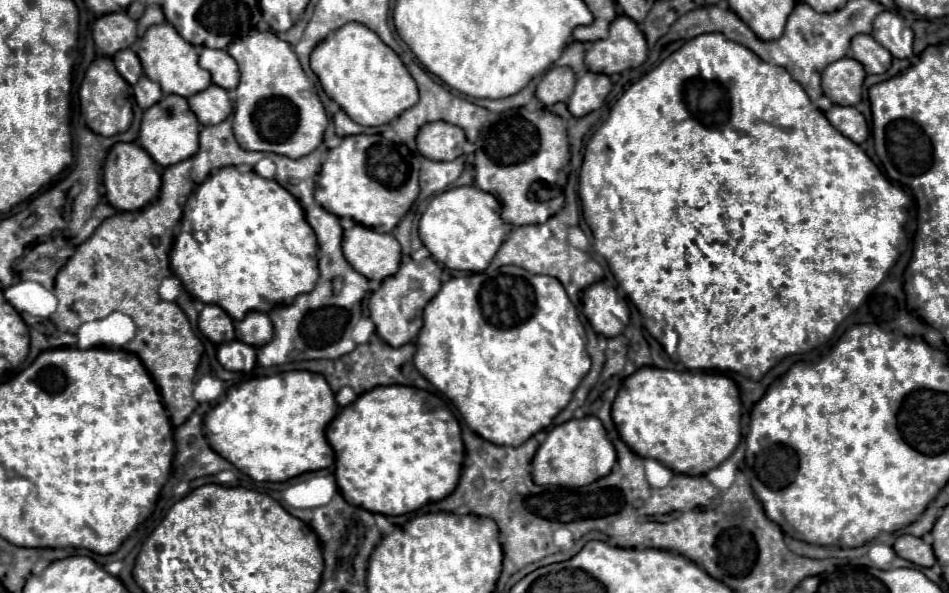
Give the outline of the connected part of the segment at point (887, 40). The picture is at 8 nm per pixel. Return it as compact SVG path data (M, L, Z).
M885 10L875 18L871 36L895 58L909 58L913 54L913 30L893 12Z

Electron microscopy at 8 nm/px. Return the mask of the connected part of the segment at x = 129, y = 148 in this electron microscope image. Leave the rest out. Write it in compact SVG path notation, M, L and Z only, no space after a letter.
M119 142L107 154L107 160L103 166L103 184L105 184L105 196L113 208L123 212L133 212L147 206L159 194L161 174L153 158L139 144Z

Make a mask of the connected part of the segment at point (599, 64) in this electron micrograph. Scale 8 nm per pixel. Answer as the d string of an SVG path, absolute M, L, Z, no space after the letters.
M617 16L611 24L609 36L597 40L585 54L585 64L591 72L617 74L627 68L637 68L647 58L647 42L643 32L631 18Z

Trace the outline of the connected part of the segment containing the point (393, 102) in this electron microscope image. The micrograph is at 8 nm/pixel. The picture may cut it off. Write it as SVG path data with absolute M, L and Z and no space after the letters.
M349 22L349 24L341 26L339 30L335 30L333 34L329 34L325 40L321 40L315 46L315 50L311 52L311 70L317 74L325 94L331 100L335 100L347 112L347 116L351 120L355 120L357 124L363 124L363 126L387 124L393 118L397 118L401 112L405 112L407 108L415 106L419 100L415 80L403 66L401 58L387 44L383 44L381 38L373 30L369 30L367 26L363 26L359 22Z

